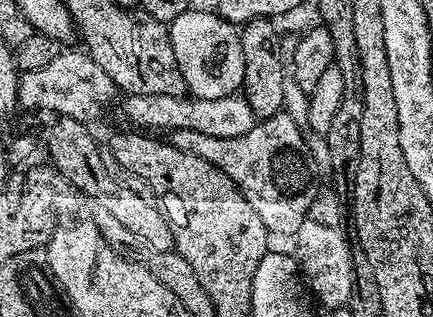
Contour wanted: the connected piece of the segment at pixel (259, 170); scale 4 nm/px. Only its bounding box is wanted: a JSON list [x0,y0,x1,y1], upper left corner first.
[167,108,309,236]

